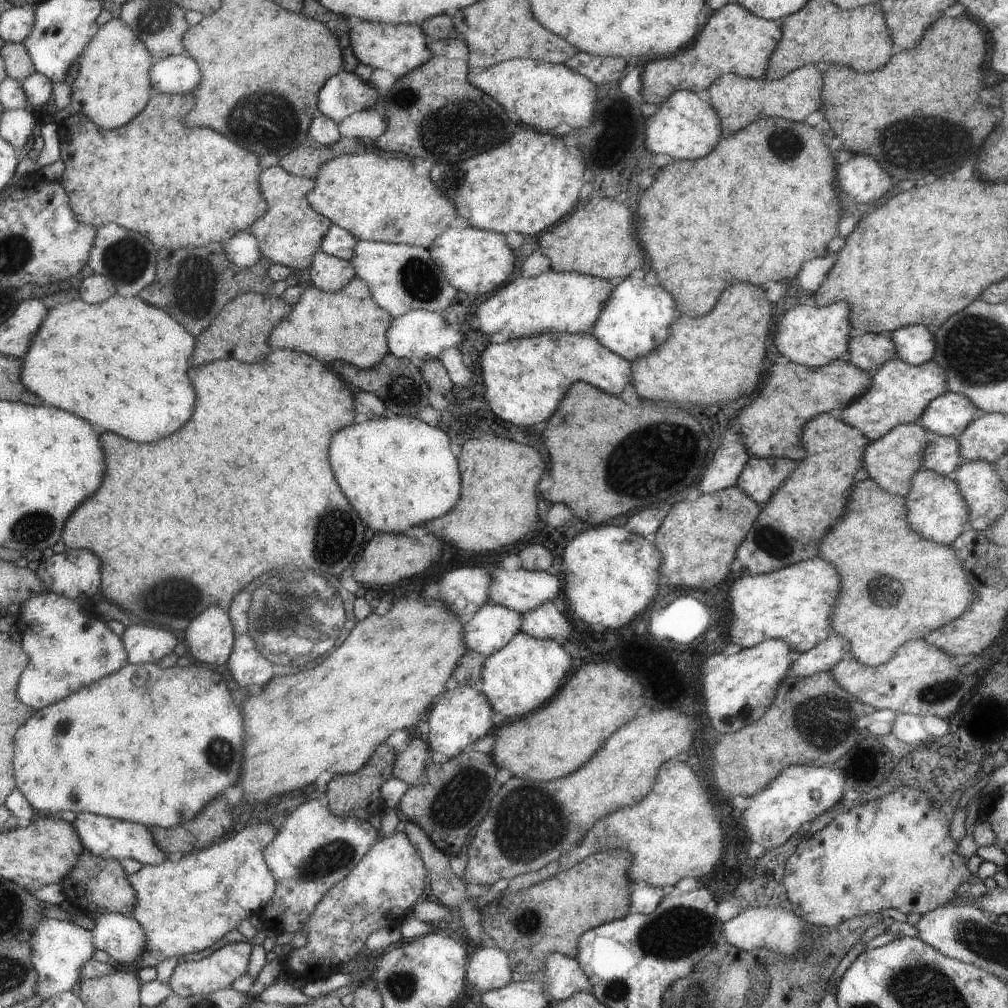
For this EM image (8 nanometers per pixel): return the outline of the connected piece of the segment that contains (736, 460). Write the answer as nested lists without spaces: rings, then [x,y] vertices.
[[[729,442],[719,446],[713,453],[713,460],[707,464],[705,472],[701,474],[697,490],[700,490],[701,494],[712,494],[735,485],[739,472],[743,470],[749,458],[741,442]]]

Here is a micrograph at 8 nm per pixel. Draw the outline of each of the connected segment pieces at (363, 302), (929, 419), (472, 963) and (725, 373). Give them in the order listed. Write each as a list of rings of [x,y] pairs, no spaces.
[[[354,277],[337,292],[326,292],[313,286],[303,288],[293,310],[269,332],[268,343],[272,349],[309,354],[324,364],[338,360],[368,370],[389,353],[385,330],[388,330],[391,318],[373,302],[368,286]]]
[[[948,392],[933,398],[933,401],[925,406],[917,423],[929,434],[956,439],[965,430],[965,426],[979,416],[982,416],[982,413],[969,399],[961,394]]]
[[[496,947],[477,948],[469,960],[465,980],[479,994],[498,990],[511,981],[510,955]]]
[[[737,284],[729,286],[729,290],[721,294],[721,302],[717,302],[713,314],[705,314],[705,318],[678,316],[681,322],[673,320],[667,338],[660,346],[629,364],[632,369],[629,383],[635,388],[635,394],[641,400],[711,405],[723,400],[735,400],[743,394],[751,395],[759,384],[765,344],[767,336],[771,334],[771,308],[773,306],[765,300],[765,292],[761,288],[751,284]]]

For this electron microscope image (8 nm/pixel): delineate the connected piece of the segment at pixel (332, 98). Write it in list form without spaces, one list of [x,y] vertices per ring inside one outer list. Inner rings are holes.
[[[337,72],[319,93],[316,113],[341,122],[345,116],[373,107],[377,92],[354,73]]]

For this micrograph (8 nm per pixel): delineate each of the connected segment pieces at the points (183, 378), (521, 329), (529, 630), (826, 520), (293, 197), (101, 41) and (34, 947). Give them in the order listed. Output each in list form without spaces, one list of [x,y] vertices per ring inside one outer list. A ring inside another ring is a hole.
[[[115,294],[112,298],[105,300],[102,304],[85,304],[83,300],[70,300],[67,304],[61,304],[59,308],[53,310],[53,314],[49,314],[49,318],[45,320],[45,326],[41,326],[41,334],[37,334],[37,342],[31,342],[33,350],[29,348],[29,352],[24,355],[23,369],[21,378],[26,387],[37,394],[39,399],[45,398],[45,404],[51,406],[57,406],[57,408],[63,408],[63,410],[69,410],[69,412],[75,412],[75,414],[81,414],[81,418],[93,422],[93,424],[99,424],[107,430],[113,430],[117,434],[123,434],[131,440],[137,440],[137,442],[157,442],[165,436],[169,436],[171,432],[175,432],[193,412],[193,386],[187,378],[187,368],[189,368],[189,356],[193,352],[193,346],[195,346],[195,340],[193,336],[181,326],[177,324],[173,318],[169,318],[165,311],[157,310],[155,306],[148,304],[145,300],[142,300],[139,296],[134,298],[124,298],[119,294]]]
[[[546,271],[538,276],[519,277],[495,294],[482,297],[477,308],[477,330],[485,336],[499,333],[507,339],[535,337],[543,333],[591,333],[614,283],[573,272]]]
[[[551,600],[543,602],[537,608],[523,612],[521,615],[520,632],[532,638],[567,638],[571,626],[567,618],[551,604]]]
[[[822,413],[805,422],[800,437],[799,446],[803,448],[805,457],[796,462],[789,477],[785,478],[783,484],[773,492],[769,501],[761,506],[760,514],[753,522],[752,529],[745,534],[741,545],[737,546],[736,558],[741,563],[742,573],[750,575],[771,573],[797,562],[814,558],[821,538],[824,538],[827,530],[832,529],[843,518],[845,506],[848,505],[848,495],[853,486],[856,486],[857,482],[861,480],[868,479],[865,467],[861,466],[861,456],[869,441],[865,440],[865,435],[861,434],[861,431],[847,426],[841,420],[837,420],[836,416]]]
[[[278,165],[265,168],[261,172],[261,198],[265,199],[268,210],[246,229],[257,242],[260,257],[267,258],[272,264],[285,266],[291,271],[309,267],[313,254],[320,250],[321,238],[332,225],[329,219],[309,206],[307,195],[313,186],[313,179],[288,174]]]
[[[121,17],[100,26],[99,32],[89,42],[78,62],[79,70],[71,86],[70,104],[64,114],[85,114],[101,128],[117,129],[141,114],[155,93],[151,82],[151,68],[155,58]]]
[[[43,918],[39,926],[35,926],[35,932],[29,936],[32,962],[39,973],[37,982],[37,995],[44,1001],[69,991],[76,991],[81,978],[83,966],[92,960],[96,948],[93,944],[94,934],[92,930],[85,930],[77,926],[75,922],[68,920],[53,920]]]

